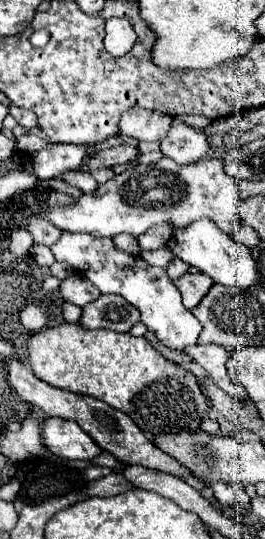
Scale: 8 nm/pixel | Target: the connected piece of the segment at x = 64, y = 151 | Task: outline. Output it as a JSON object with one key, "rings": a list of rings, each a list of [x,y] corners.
{"rings":[[[53,144],[51,148],[35,152],[33,156],[35,174],[33,176],[39,180],[47,180],[47,178],[57,178],[69,170],[79,170],[79,164],[87,148],[89,146]]]}

